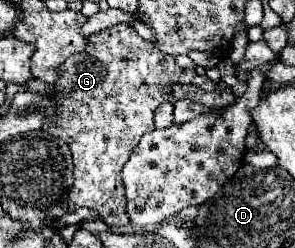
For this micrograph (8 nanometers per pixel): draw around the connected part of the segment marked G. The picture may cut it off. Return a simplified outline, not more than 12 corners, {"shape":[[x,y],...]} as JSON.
{"shape":[[128,24],[88,36],[42,126],[74,156],[68,210],[128,224],[122,166],[160,84],[217,87]]}

